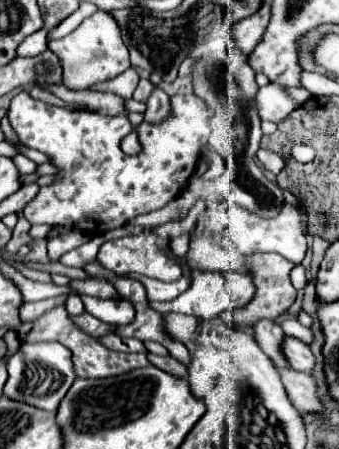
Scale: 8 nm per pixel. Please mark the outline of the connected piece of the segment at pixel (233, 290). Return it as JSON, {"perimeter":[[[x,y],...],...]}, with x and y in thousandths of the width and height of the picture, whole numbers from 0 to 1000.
{"perimeter":[[[560,606],[560,619],[566,619],[566,633],[560,633],[560,641],[543,655],[531,655],[507,673],[442,673],[442,686],[466,690],[466,695],[578,690],[578,695],[531,695],[531,699],[555,699],[555,704],[625,713],[649,695],[714,686],[749,659],[743,624],[726,610],[702,610],[702,606]]]}

